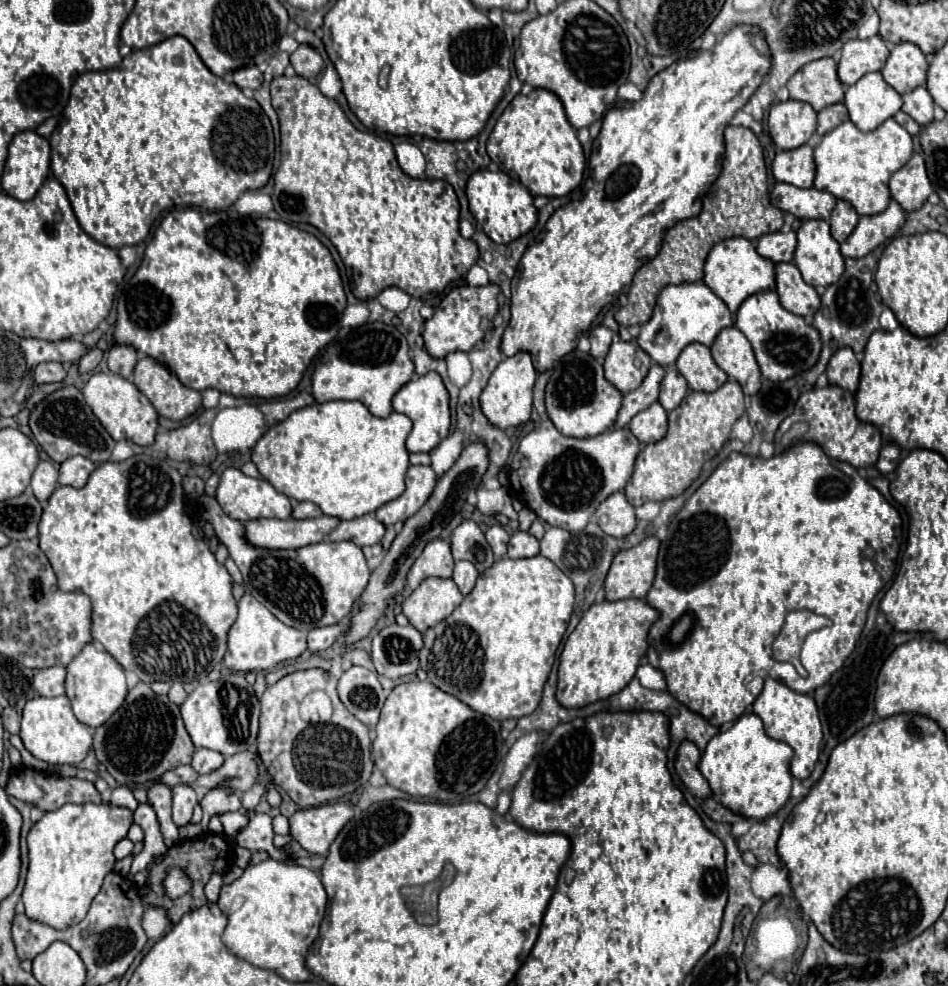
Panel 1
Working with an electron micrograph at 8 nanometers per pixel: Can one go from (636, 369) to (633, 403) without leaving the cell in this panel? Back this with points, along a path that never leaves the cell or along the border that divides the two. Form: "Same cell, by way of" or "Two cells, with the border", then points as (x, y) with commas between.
Two cells, with the border (623, 394), (637, 389), (642, 384), (653, 362)

